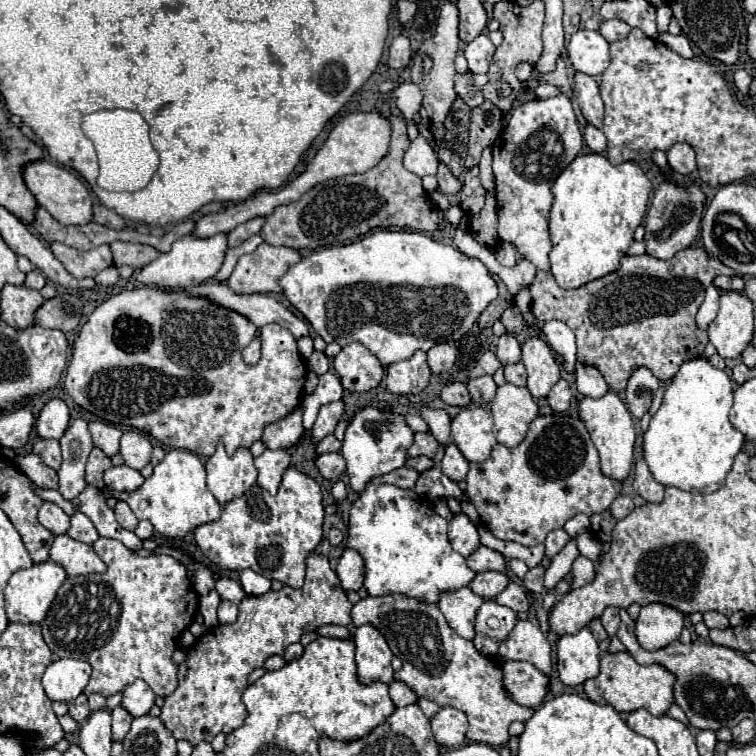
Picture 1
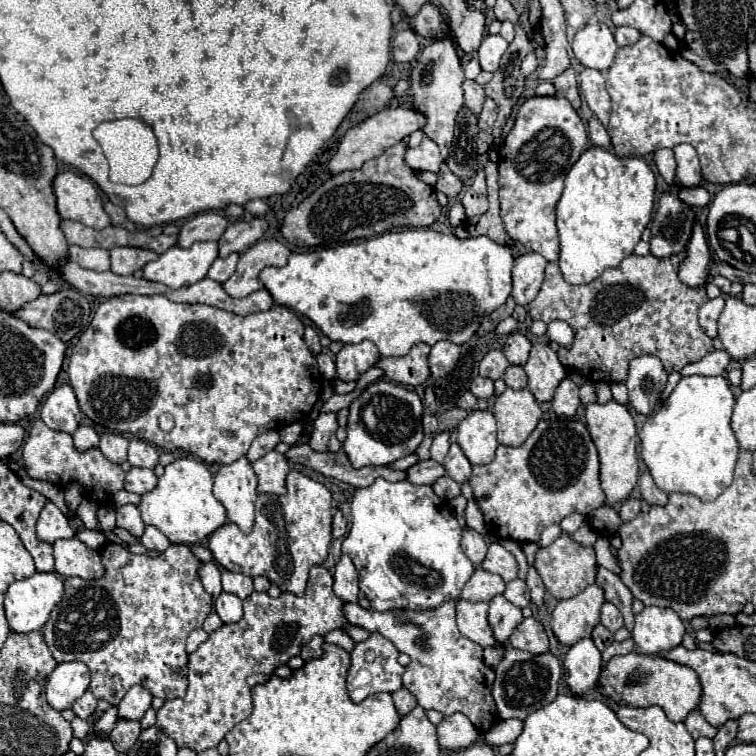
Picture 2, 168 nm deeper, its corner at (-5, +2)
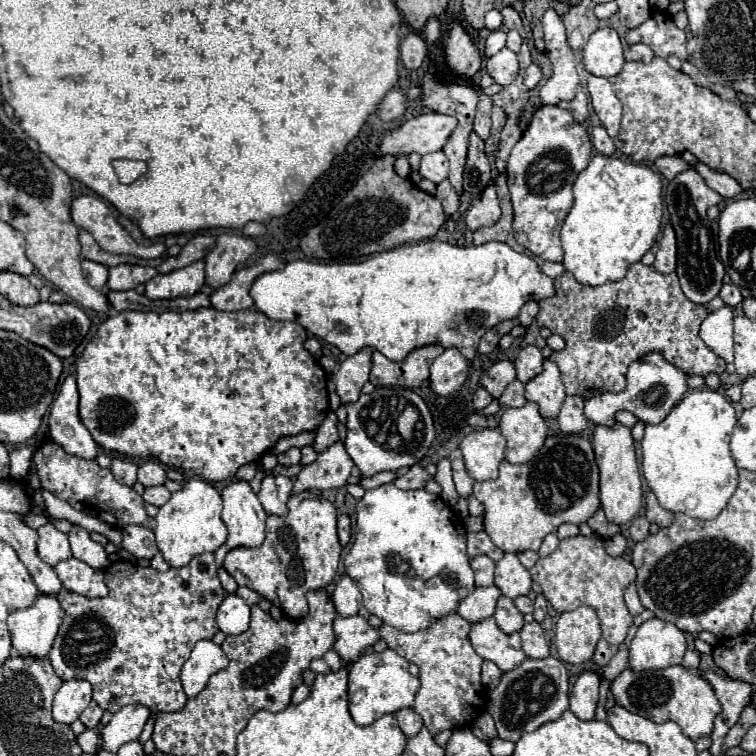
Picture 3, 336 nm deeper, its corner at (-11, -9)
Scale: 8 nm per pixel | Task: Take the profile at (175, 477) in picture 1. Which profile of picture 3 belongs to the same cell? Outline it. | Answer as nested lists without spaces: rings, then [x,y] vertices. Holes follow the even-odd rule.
[[[192,478],[184,482],[184,488],[174,492],[172,498],[160,508],[156,516],[154,534],[164,560],[172,568],[182,568],[194,556],[218,550],[228,536],[228,530],[220,518],[220,512],[222,512],[222,498],[210,482],[200,478]]]

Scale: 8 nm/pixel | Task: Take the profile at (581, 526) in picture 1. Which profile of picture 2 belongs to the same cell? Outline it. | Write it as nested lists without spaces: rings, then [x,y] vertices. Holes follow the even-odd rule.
[[[572,513],[572,515],[568,515],[568,517],[562,519],[560,527],[562,527],[564,533],[572,535],[572,533],[574,533],[578,527],[582,527],[584,523],[586,523],[586,517],[584,517],[584,515],[580,515],[580,513]]]

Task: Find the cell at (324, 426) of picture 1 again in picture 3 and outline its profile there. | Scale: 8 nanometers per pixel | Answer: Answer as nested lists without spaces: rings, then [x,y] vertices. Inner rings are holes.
[[[336,442],[322,454],[318,454],[316,462],[304,466],[296,480],[292,494],[304,492],[304,490],[330,490],[330,488],[340,488],[348,484],[348,478],[352,474],[352,458],[348,456],[346,448],[342,442]]]

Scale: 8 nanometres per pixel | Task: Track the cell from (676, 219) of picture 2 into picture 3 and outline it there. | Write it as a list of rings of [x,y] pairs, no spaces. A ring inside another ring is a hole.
[[[670,224],[664,226],[660,248],[658,248],[656,260],[654,260],[654,268],[664,274],[674,272],[674,268],[676,268],[676,236],[674,236],[674,230]]]

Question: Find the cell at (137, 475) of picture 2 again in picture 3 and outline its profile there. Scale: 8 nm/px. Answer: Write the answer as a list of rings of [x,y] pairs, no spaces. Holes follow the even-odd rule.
[[[152,486],[152,488],[146,488],[144,492],[144,502],[150,502],[154,506],[164,506],[168,500],[170,500],[170,490],[166,486]]]

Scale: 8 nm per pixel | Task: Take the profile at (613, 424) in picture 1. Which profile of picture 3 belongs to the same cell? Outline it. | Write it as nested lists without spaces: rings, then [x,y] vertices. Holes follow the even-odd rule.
[[[616,424],[612,428],[608,426],[596,426],[592,436],[592,446],[596,454],[596,464],[600,470],[600,504],[606,514],[606,518],[612,524],[628,524],[642,508],[642,480],[640,470],[636,462],[634,452],[634,440],[630,434],[630,428]]]

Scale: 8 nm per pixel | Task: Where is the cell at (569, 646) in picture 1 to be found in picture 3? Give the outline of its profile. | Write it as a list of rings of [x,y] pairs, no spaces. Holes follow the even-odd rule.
[[[584,672],[572,686],[570,692],[570,712],[580,720],[594,720],[598,704],[600,678],[594,672]]]

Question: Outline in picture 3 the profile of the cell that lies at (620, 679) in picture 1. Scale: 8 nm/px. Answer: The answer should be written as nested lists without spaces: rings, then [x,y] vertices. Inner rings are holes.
[[[668,666],[662,670],[646,672],[632,672],[630,668],[626,668],[612,682],[612,694],[616,696],[618,704],[624,706],[628,712],[640,714],[652,722],[676,722],[682,732],[694,742],[702,736],[712,734],[714,718],[722,712],[720,702],[708,680],[684,666]]]

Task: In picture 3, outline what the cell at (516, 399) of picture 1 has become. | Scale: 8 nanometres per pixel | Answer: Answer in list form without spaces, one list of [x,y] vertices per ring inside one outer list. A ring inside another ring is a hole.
[[[526,402],[522,408],[506,408],[498,428],[508,442],[506,460],[510,464],[532,460],[532,456],[536,456],[536,452],[544,446],[548,432],[548,426],[534,402]]]

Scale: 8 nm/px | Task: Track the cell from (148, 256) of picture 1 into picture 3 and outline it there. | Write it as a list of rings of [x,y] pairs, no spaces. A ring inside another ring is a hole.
[[[120,264],[114,268],[108,268],[108,290],[110,292],[122,292],[132,290],[138,284],[146,284],[150,278],[158,274],[156,268],[148,266],[132,266],[132,264]]]

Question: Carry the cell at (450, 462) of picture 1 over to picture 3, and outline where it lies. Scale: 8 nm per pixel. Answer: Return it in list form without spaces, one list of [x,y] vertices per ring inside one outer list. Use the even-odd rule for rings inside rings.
[[[452,460],[452,472],[454,472],[454,484],[456,484],[458,494],[468,498],[472,494],[474,480],[470,478],[470,474],[464,468],[464,460]]]

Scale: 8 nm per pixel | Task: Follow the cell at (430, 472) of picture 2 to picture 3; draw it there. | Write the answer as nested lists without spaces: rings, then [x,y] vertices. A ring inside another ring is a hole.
[[[414,464],[402,474],[398,474],[398,478],[394,480],[394,486],[402,490],[416,490],[416,488],[424,488],[428,480],[430,480],[430,474],[420,464]]]

